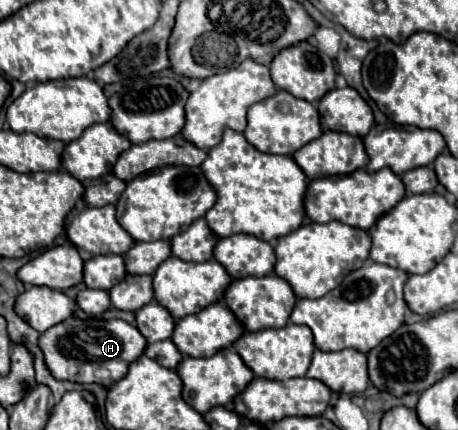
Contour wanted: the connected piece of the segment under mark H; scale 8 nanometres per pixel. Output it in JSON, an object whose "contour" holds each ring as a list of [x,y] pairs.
{"contour":[[[69,317],[39,335],[39,347],[45,355],[45,365],[51,375],[59,381],[73,381],[73,383],[99,383],[111,385],[125,377],[127,365],[137,361],[143,355],[147,339],[121,319],[79,319]]]}

